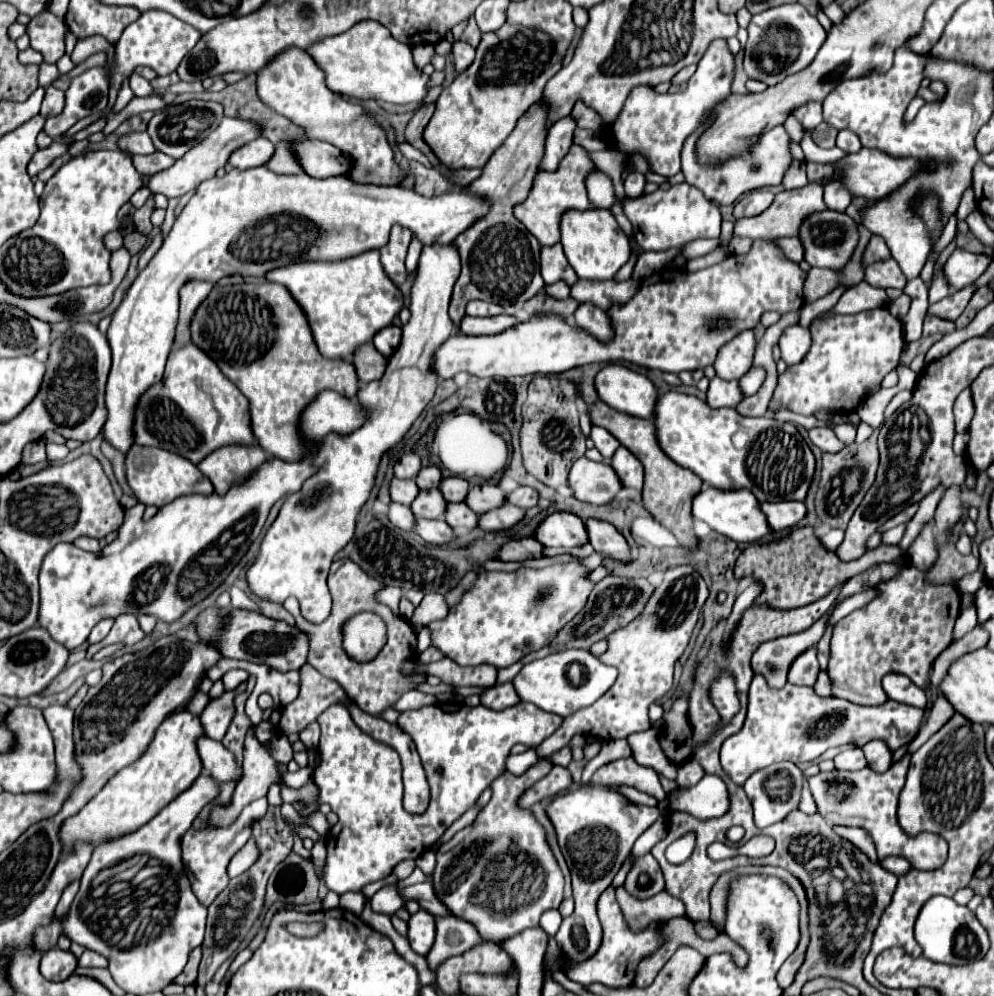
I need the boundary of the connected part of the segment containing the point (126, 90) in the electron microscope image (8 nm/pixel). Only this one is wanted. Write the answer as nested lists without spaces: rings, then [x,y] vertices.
[[[127,77],[125,82],[123,82],[121,90],[119,91],[116,103],[114,105],[114,112],[120,112],[133,97],[133,92],[131,88],[129,88],[129,77]]]

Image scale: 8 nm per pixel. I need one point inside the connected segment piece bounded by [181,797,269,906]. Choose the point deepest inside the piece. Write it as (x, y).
(206, 852)

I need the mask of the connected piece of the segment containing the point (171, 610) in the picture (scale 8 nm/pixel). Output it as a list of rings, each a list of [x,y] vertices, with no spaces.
[[[305,456],[299,462],[285,462],[279,458],[271,458],[263,462],[255,472],[249,474],[249,478],[243,478],[241,482],[235,482],[225,494],[187,494],[181,496],[163,508],[159,512],[143,522],[145,505],[137,503],[134,507],[125,510],[125,522],[119,530],[119,536],[115,542],[111,542],[107,548],[101,550],[101,556],[95,556],[91,552],[85,552],[73,544],[57,544],[43,560],[41,566],[41,610],[39,610],[39,624],[49,630],[49,634],[61,642],[67,650],[73,650],[81,646],[91,628],[101,618],[117,618],[121,612],[129,614],[151,614],[165,622],[173,622],[183,616],[183,612],[207,598],[211,590],[215,590],[227,574],[233,570],[233,566],[241,560],[241,556],[247,552],[249,544],[261,534],[261,528],[267,520],[267,514],[271,506],[281,500],[283,496],[297,492],[301,484],[317,472],[317,466],[313,466],[313,456]]]

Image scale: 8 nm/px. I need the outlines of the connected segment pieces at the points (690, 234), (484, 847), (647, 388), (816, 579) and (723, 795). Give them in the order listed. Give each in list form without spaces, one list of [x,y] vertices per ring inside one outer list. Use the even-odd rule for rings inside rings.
[[[687,182],[639,198],[623,198],[623,210],[633,224],[633,234],[641,250],[669,250],[697,238],[719,238],[721,232],[719,208]]]
[[[545,758],[523,776],[513,776],[507,772],[497,778],[491,784],[493,796],[479,812],[477,820],[459,830],[445,846],[437,850],[437,866],[433,872],[433,888],[437,898],[453,916],[473,924],[485,942],[499,944],[527,928],[539,926],[541,914],[551,908],[559,908],[563,900],[563,874],[545,842],[545,830],[537,824],[529,810],[521,810],[515,804],[523,790],[541,780],[551,768],[553,764]],[[505,856],[511,856],[511,864],[507,866],[517,866],[517,874],[511,872],[509,884],[503,884],[503,878],[499,878],[501,882],[497,884],[495,874],[491,878],[489,870],[495,872],[495,868],[507,860]],[[493,898],[501,902],[495,904]]]
[[[607,364],[595,376],[595,390],[605,404],[619,412],[633,414],[637,418],[653,416],[657,390],[653,382],[639,372],[633,372],[621,364]]]
[[[811,526],[795,528],[787,536],[767,542],[767,544],[749,544],[735,564],[735,576],[741,580],[745,576],[753,576],[755,580],[763,582],[763,592],[755,600],[755,604],[765,602],[777,610],[791,610],[797,606],[807,606],[817,598],[823,598],[837,582],[849,580],[875,564],[893,562],[895,558],[905,558],[905,552],[899,546],[881,544],[875,550],[865,552],[861,558],[853,562],[841,562],[835,552],[827,552],[813,534]]]
[[[707,774],[691,788],[683,788],[659,802],[661,812],[687,812],[693,818],[719,818],[729,810],[729,792],[719,776]]]

